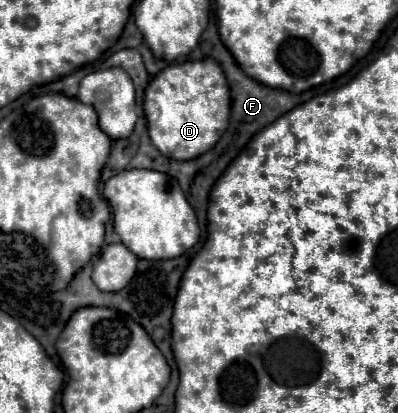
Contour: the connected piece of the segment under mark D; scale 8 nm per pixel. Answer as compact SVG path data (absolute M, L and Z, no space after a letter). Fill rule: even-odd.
M210 58L164 68L148 84L148 102L144 98L144 114L152 144L166 158L192 160L208 152L228 128L230 118L230 92L222 68Z

